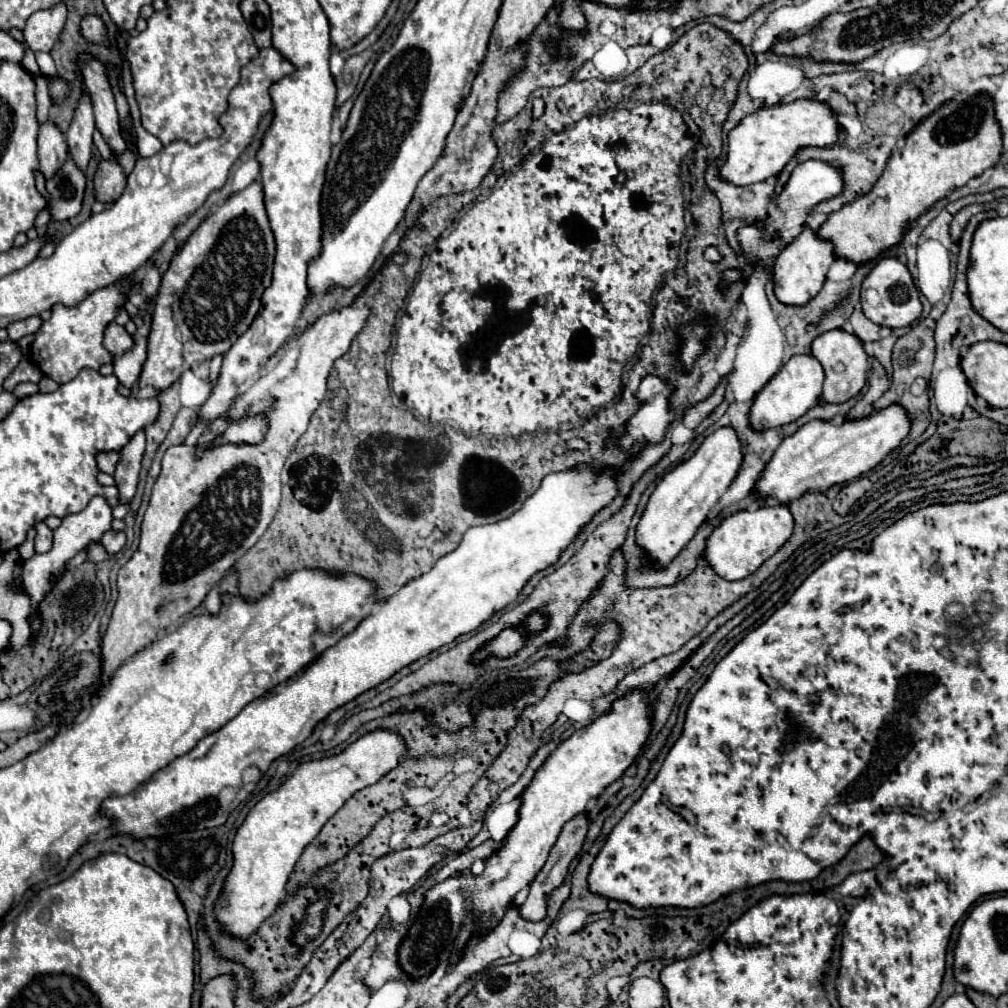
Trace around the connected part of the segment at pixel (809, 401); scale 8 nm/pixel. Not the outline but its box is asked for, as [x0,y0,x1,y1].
[751,355,825,429]

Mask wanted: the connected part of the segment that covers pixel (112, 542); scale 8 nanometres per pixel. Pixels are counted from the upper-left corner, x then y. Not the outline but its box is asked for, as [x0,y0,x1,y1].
[99,531,125,555]

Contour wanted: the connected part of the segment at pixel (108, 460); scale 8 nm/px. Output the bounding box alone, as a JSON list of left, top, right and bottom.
[97,451,119,475]

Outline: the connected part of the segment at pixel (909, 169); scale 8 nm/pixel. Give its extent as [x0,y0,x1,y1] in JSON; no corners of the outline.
[835,95,1001,265]

